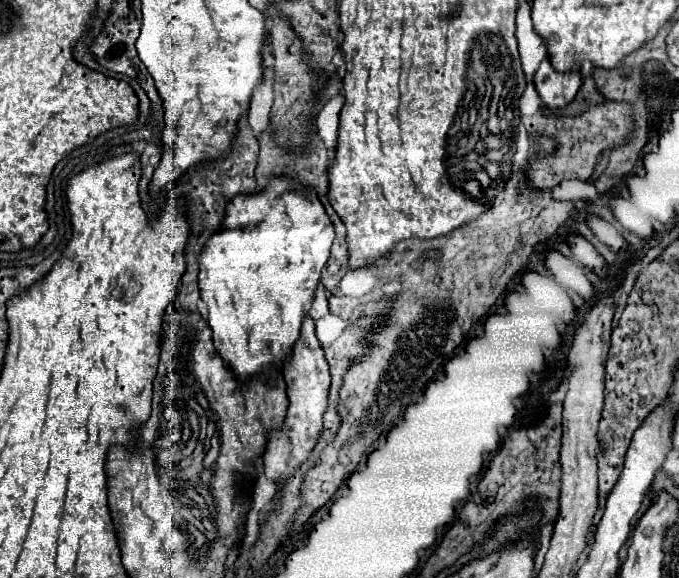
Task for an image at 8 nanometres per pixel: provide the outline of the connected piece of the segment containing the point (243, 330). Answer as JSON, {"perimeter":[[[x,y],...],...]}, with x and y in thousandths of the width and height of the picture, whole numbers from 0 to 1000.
{"perimeter":[[[420,304],[402,308],[387,329],[378,329],[378,332],[370,332],[370,336],[358,336],[358,332],[349,336],[334,353],[331,363],[334,367],[331,367],[331,377],[325,384],[325,394],[302,419],[302,426],[296,433],[296,443],[293,443],[293,502],[296,502],[296,519],[308,533],[305,557],[314,571],[314,595],[317,595],[320,609],[346,640],[346,647],[352,654],[367,654],[367,651],[384,644],[387,637],[396,637],[399,630],[414,630],[417,619],[423,619],[423,609],[429,609],[429,595],[434,595],[434,588],[440,585],[440,567],[443,567],[443,557],[446,557],[446,547],[449,547],[449,526],[461,522],[461,505],[470,491],[473,467],[476,467],[476,460],[485,446],[485,433],[487,433],[487,422],[490,422],[490,412],[493,412],[493,398],[490,398],[490,388],[487,388],[485,374],[479,370],[476,353],[467,343],[467,332],[458,322],[446,322],[437,311],[429,311],[429,308],[420,308]]]}

